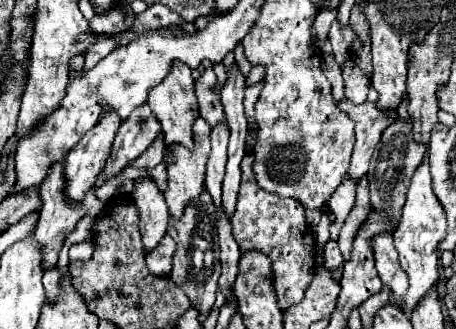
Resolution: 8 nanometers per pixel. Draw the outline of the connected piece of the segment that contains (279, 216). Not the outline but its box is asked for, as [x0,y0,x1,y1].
[231,153,315,309]

